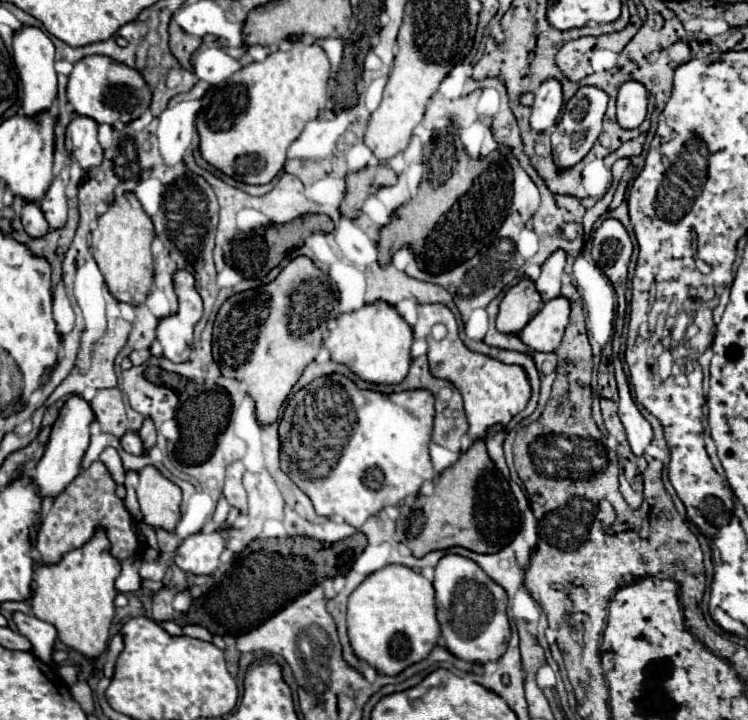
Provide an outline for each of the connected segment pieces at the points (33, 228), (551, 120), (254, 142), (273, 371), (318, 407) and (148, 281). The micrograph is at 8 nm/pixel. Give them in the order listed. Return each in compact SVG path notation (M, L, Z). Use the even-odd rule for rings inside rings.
M26 203L22 209L22 227L30 237L44 237L48 233L48 223L36 203Z
M548 79L540 85L534 97L530 127L536 133L548 131L552 125L556 125L556 117L560 109L562 109L562 85L556 79Z
M300 41L294 43L290 51L274 51L260 63L250 63L236 71L230 79L220 85L210 87L202 97L202 109L196 119L198 135L200 135L200 155L212 167L222 171L224 175L250 185L266 185L270 183L284 165L286 149L292 141L302 133L308 121L316 119L318 111L326 107L328 101L328 77L330 77L330 61L320 45L304 45Z
M302 255L290 261L270 285L238 293L220 307L220 313L214 321L214 341L212 341L214 361L220 363L218 367L224 377L246 383L248 387L246 391L256 405L258 423L270 425L278 419L278 411L286 401L286 397L290 395L296 381L300 379L302 371L318 355L322 337L326 333L326 325L330 319L334 319L336 303L338 303L338 289L332 283L332 279L324 271L316 269L314 263Z
M328 375L328 377L320 377L316 381L312 381L308 387L300 389L286 405L284 411L284 419L280 421L280 463L284 465L292 465L292 473L288 473L288 477L298 485L298 489L302 489L318 515L322 517L332 517L332 515L340 515L346 523L350 523L352 527L362 527L364 521L372 515L376 515L380 509L388 507L388 505L398 505L402 499L416 495L420 491L420 485L424 481L432 481L434 479L434 469L432 469L432 461L428 455L428 445L430 445L430 437L432 437L432 425L434 425L434 395L430 391L402 391L402 393L392 393L392 395L380 395L376 391L362 391L358 389L350 379L342 377L342 375ZM304 465L310 465L308 471L298 471Z
M134 193L118 195L114 203L108 207L108 211L98 217L98 225L92 231L90 247L106 279L108 291L114 295L114 299L130 305L140 305L146 301L152 289L152 237L154 225L150 217L144 213Z

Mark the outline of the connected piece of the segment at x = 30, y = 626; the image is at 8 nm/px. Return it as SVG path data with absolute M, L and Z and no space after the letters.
M14 613L14 623L18 627L18 631L30 639L32 643L32 651L40 661L46 661L50 665L54 665L52 661L52 651L54 651L54 641L56 641L56 627L40 621L38 617L34 617L32 613Z

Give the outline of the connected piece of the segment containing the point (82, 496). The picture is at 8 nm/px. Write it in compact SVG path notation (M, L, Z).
M96 461L86 471L82 471L52 503L44 505L42 529L38 533L38 551L44 563L58 563L66 551L82 547L92 539L94 527L104 525L108 539L112 543L112 555L120 561L136 555L142 545L130 529L130 513L126 511L122 499L116 497L116 483L104 463Z

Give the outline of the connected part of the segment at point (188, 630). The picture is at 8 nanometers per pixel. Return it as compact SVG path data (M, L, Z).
M186 625L186 627L184 627L184 633L186 633L188 637L200 639L200 641L210 641L210 643L212 643L212 635L210 635L204 627L200 627L200 625Z

